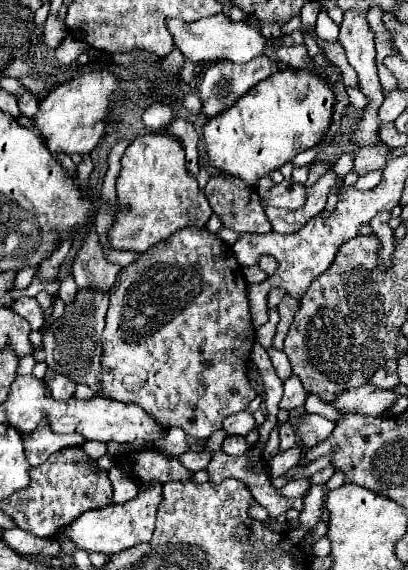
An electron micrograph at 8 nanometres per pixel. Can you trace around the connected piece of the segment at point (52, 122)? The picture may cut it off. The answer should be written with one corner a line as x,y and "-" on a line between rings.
90,70
74,80
60,84
46,98
40,100
40,110
32,116
40,138
44,138
46,148
54,158
60,154
88,154
96,148
98,140
104,136
108,104
122,92
122,82
106,70

